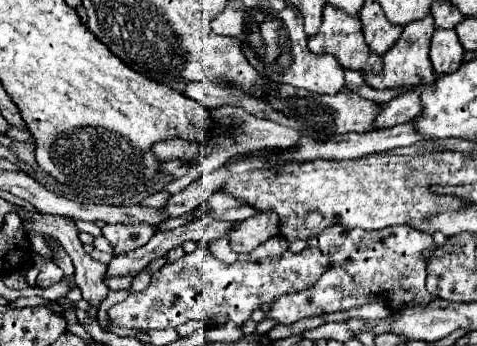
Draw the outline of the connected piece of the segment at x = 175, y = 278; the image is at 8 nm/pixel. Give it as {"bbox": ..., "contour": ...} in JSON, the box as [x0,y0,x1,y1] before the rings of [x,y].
{"bbox":[107,246,329,330],"contour":[[[207,246],[165,264],[151,276],[151,284],[143,292],[131,292],[123,302],[107,310],[113,324],[141,330],[177,328],[187,320],[199,320],[207,326],[235,322],[241,326],[261,306],[269,306],[277,296],[295,294],[311,288],[327,270],[329,258],[319,248],[307,248],[303,254],[285,252],[279,258],[263,262],[235,262],[225,264],[217,260]]]}

